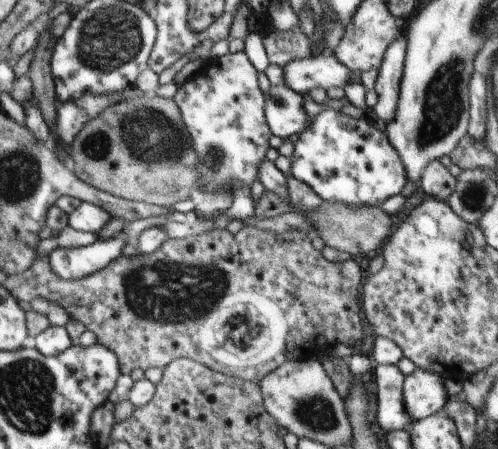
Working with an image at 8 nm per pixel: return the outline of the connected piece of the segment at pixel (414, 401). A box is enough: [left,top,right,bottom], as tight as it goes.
[403,368,449,422]

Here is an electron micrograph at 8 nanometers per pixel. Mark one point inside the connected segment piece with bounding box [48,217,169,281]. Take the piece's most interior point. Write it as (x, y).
(68, 264)

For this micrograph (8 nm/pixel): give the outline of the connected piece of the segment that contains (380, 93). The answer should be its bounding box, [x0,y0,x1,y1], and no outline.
[372,32,407,123]

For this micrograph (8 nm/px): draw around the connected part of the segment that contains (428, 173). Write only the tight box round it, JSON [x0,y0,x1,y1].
[420,160,457,201]

